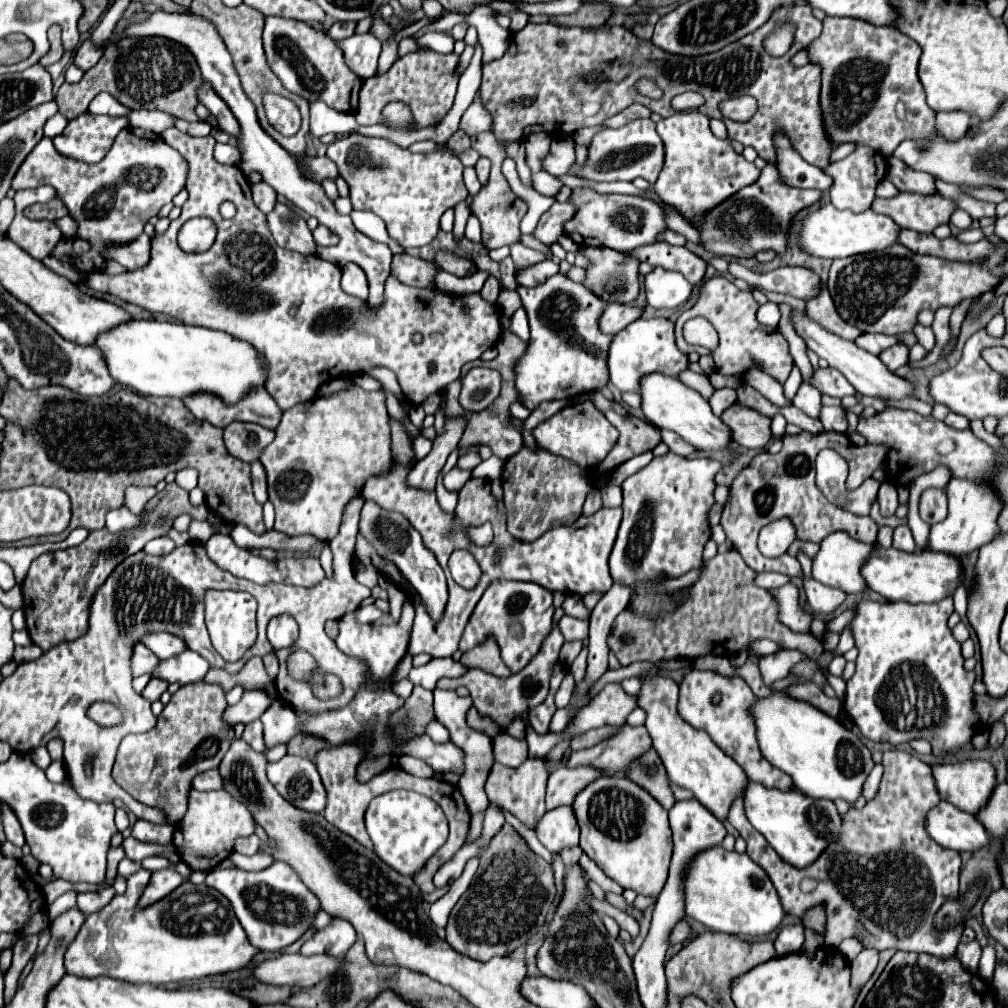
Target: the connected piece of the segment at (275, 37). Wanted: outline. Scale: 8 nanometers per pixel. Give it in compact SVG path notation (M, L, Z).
M267 16L263 28L263 48L271 70L289 92L299 94L305 100L323 100L327 106L339 112L355 112L363 80L359 80L359 76L347 68L341 52L327 34L315 32L307 22Z

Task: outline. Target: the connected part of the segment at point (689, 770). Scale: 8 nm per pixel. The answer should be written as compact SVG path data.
M649 674L639 692L639 706L647 712L645 728L653 738L653 748L657 750L669 780L691 790L693 796L723 822L727 820L733 800L743 796L747 790L749 778L745 770L731 756L727 756L707 732L693 728L679 716L677 700L679 682L665 674Z

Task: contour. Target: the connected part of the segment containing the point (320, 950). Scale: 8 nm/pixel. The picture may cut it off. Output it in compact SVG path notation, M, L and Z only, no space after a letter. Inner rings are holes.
M335 918L331 928L319 930L311 940L307 940L299 954L313 956L313 954L329 954L329 956L343 956L355 944L355 930L349 922Z

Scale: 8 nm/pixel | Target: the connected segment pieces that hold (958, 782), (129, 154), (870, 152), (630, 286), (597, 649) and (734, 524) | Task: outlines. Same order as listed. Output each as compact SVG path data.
M963 760L957 764L933 766L933 772L939 792L943 792L943 800L971 814L977 814L987 806L987 800L997 786L995 768L985 760Z
M123 128L113 148L99 164L83 164L79 160L67 160L53 150L51 138L43 138L19 166L11 188L32 189L47 184L53 186L69 210L69 216L77 222L75 238L89 242L89 252L77 262L83 272L95 272L105 262L105 250L111 246L125 246L143 234L143 226L149 218L185 188L187 160L171 148L161 136L143 132L139 128Z
M859 146L847 158L833 162L825 172L833 176L831 204L839 210L863 212L875 198L875 186L883 178L877 164L877 152L869 146Z
M583 248L583 252L589 256L593 266L587 270L587 280L583 282L589 290L593 290L597 296L603 296L603 300L609 302L621 302L629 304L639 294L639 262L635 258L629 258L625 254L619 254L611 248Z
M613 582L611 590L609 590L607 594L603 594L603 598L597 602L597 606L595 606L593 612L591 612L591 622L589 622L589 646L587 646L587 648L589 648L589 658L587 658L587 684L577 684L577 686L575 686L573 696L579 696L579 698L573 698L573 702L575 702L573 716L575 716L575 712L577 712L583 704L587 704L587 700L585 700L583 696L585 696L585 692L589 690L589 686L607 670L607 654L609 654L607 636L609 636L611 624L613 624L613 620L617 618L617 614L627 608L629 596L631 596L631 588L627 588L623 582Z
M799 432L793 436L787 434L783 436L783 448L779 454L769 454L769 452L757 454L753 462L745 470L741 470L741 474L733 480L731 496L721 516L721 526L727 534L727 540L737 548L745 564L747 564L747 554L749 556L757 554L757 534L761 526L783 516L793 520L797 539L821 543L831 532L845 530L857 540L875 544L879 526L871 516L855 516L843 508L837 508L835 504L827 502L827 498L817 490L815 456L821 448L833 448L849 462L847 488L859 488L867 478L871 478L873 472L881 466L885 456L883 448L875 448L873 444L855 446L845 434L839 434L839 432L821 432L821 434Z

